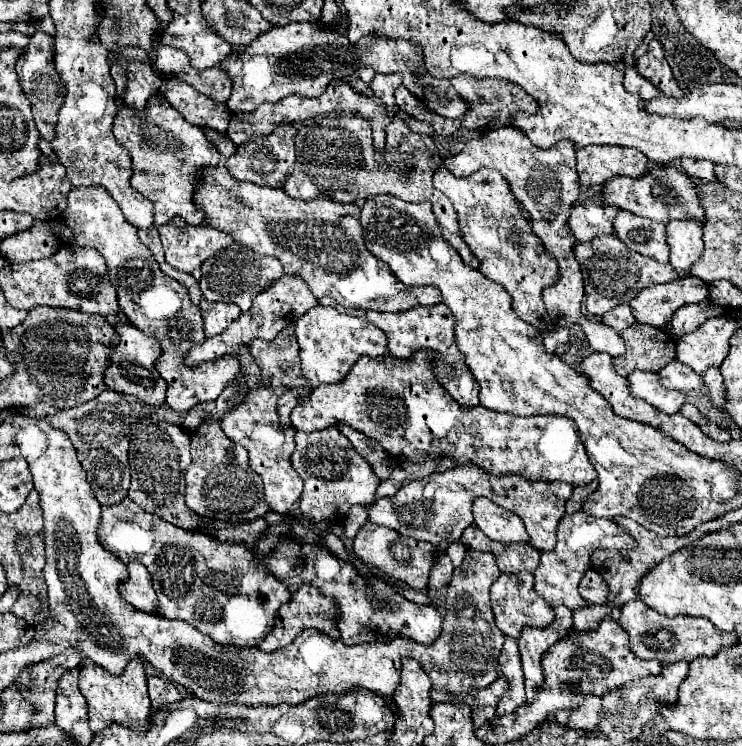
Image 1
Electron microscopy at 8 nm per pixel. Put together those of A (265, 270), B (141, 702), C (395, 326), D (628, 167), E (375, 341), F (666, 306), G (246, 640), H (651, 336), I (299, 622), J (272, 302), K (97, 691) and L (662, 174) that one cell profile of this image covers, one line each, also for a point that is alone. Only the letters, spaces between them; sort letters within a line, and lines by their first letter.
A
B K
C
D
E
F
G
H
I
J
L

